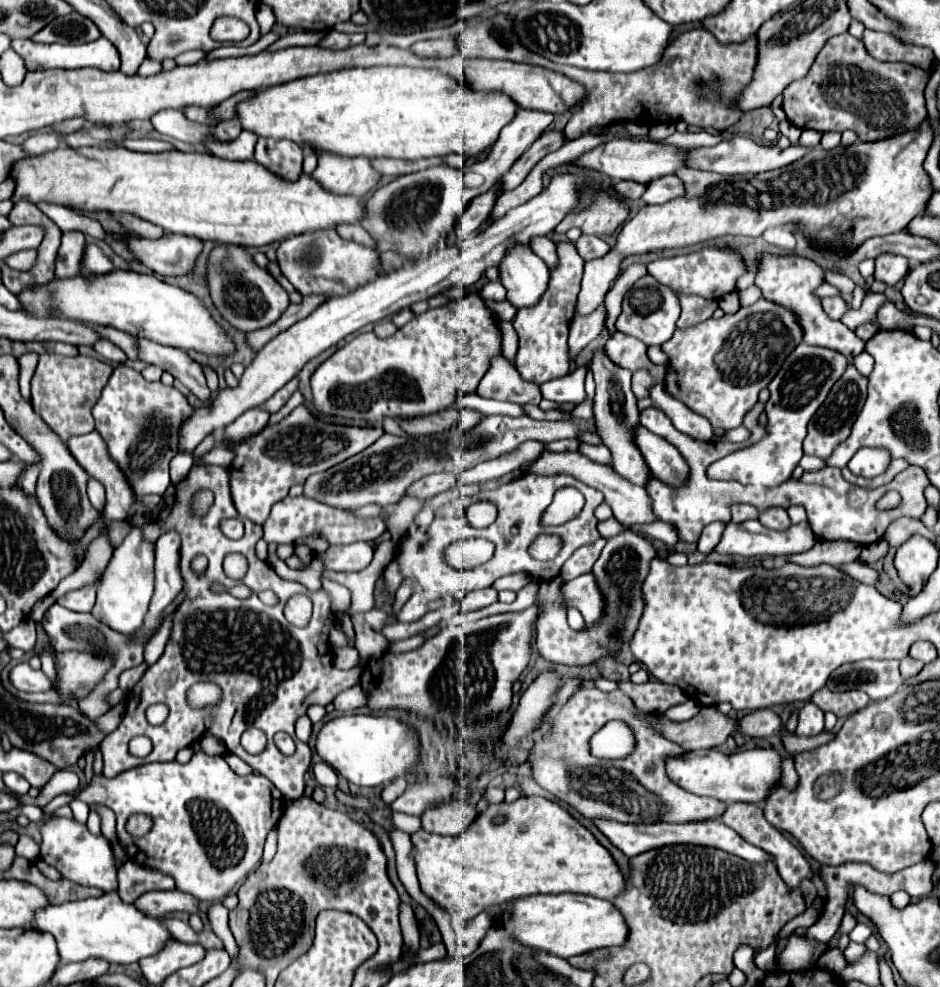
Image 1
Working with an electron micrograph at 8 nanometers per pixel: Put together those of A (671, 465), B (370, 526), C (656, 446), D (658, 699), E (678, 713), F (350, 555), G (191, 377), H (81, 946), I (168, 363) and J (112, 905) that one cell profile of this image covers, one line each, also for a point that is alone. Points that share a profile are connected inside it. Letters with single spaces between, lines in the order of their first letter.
A C
B
D
E
F
G I
H J

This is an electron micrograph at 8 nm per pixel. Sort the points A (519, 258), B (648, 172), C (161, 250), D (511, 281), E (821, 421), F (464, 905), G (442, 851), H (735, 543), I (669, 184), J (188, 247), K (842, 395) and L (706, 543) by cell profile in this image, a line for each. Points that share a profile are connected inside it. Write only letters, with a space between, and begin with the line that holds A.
A D
B
C J
E K
F G
H
I
L

